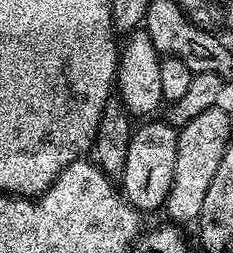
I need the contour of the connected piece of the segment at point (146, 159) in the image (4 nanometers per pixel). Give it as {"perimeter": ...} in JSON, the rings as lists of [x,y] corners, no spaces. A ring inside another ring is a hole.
{"perimeter":[[[145,121],[136,128],[127,145],[127,161],[119,176],[119,187],[132,207],[142,213],[161,211],[175,177],[175,157],[177,156],[177,131],[168,122]]]}

